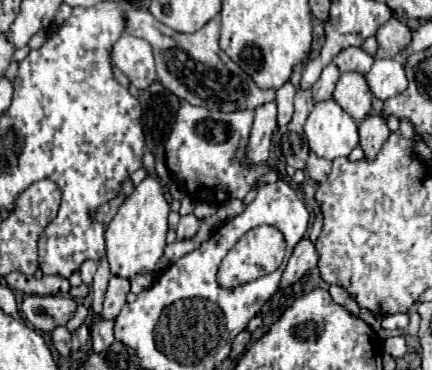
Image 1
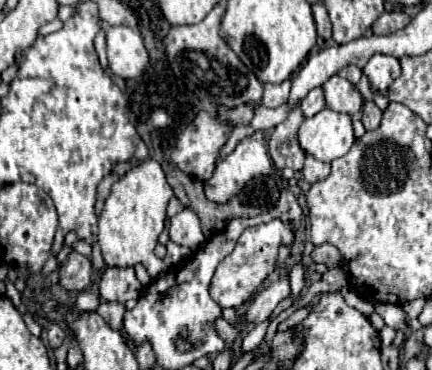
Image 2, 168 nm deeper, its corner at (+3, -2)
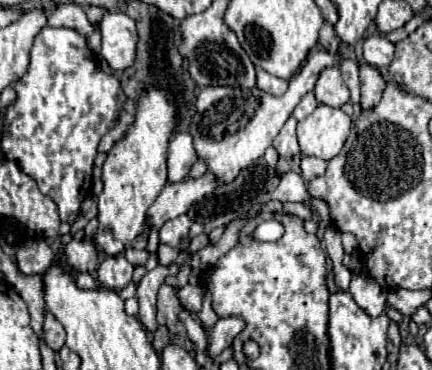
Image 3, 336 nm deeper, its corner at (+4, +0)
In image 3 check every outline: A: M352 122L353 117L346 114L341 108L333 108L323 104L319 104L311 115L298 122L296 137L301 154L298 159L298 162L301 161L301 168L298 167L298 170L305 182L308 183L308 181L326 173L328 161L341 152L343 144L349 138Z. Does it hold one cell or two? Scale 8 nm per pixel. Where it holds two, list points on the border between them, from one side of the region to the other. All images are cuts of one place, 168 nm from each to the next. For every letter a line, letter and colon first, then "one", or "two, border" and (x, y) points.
A: two, border (301, 156), (314, 155), (327, 162)

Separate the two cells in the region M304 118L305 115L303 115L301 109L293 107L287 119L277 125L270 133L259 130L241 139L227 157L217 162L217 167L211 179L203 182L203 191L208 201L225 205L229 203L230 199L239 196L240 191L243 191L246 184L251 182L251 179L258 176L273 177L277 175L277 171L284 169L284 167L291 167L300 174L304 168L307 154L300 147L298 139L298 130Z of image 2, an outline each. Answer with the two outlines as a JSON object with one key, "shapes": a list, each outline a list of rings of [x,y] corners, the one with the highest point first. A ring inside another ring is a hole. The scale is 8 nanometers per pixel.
{"shapes":[[[[293,107],[285,121],[268,133],[268,153],[276,171],[291,167],[300,174],[304,168],[306,154],[300,147],[298,130],[305,115],[299,107]]],[[[263,130],[256,131],[252,135],[241,139],[227,157],[217,162],[214,175],[208,181],[203,182],[203,191],[208,201],[225,205],[229,203],[230,199],[239,196],[240,191],[243,191],[246,184],[251,182],[251,179],[255,179],[258,176],[270,178],[277,175],[275,165],[273,165],[268,153],[267,140],[267,132]]]]}

